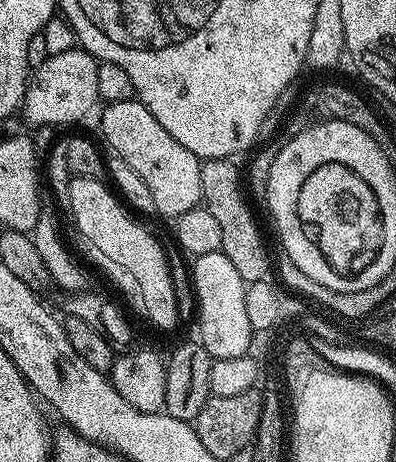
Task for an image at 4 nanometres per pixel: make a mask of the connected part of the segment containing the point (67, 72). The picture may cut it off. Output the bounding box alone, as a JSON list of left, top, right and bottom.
[20,45,100,128]

